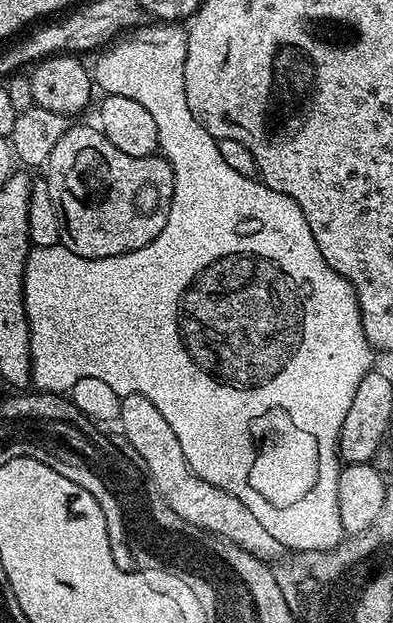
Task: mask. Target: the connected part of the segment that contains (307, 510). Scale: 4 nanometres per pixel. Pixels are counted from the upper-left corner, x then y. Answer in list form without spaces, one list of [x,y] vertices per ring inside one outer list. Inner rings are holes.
[[[164,21],[156,22],[155,25],[156,27],[147,27],[148,25],[140,26],[138,29],[132,30],[126,37],[112,42],[106,49],[100,50],[97,55],[99,60],[96,61],[95,67],[93,63],[93,79],[97,84],[98,90],[100,87],[100,92],[109,95],[120,95],[121,97],[133,97],[133,101],[145,105],[145,109],[153,116],[153,121],[157,121],[159,151],[163,158],[167,160],[167,164],[173,169],[173,197],[171,198],[171,205],[165,212],[165,218],[162,220],[155,240],[136,251],[130,251],[117,257],[90,259],[89,257],[81,257],[77,253],[70,251],[68,247],[60,245],[58,247],[37,247],[28,254],[27,264],[25,265],[25,277],[23,278],[23,300],[25,301],[25,309],[27,310],[27,320],[31,326],[31,383],[36,392],[67,393],[70,392],[74,383],[83,377],[97,377],[98,380],[105,381],[119,396],[140,395],[149,401],[153,401],[153,405],[157,405],[157,410],[161,412],[161,417],[165,417],[165,421],[169,421],[169,426],[173,428],[173,433],[177,433],[177,441],[181,441],[181,453],[185,453],[187,464],[191,466],[193,473],[197,473],[197,477],[209,481],[209,485],[217,485],[217,489],[225,489],[225,493],[233,493],[233,497],[237,497],[237,501],[241,501],[241,505],[245,505],[245,509],[249,509],[249,513],[253,513],[253,517],[257,517],[257,521],[261,521],[261,525],[265,525],[265,530],[272,537],[277,537],[277,541],[281,541],[281,545],[288,552],[332,550],[345,536],[343,526],[341,525],[341,513],[337,513],[337,481],[339,480],[339,472],[341,470],[341,460],[339,457],[341,421],[345,421],[345,413],[349,413],[349,405],[353,402],[353,393],[357,393],[357,385],[361,385],[361,377],[365,377],[367,372],[372,370],[373,367],[373,363],[371,363],[373,348],[371,342],[365,337],[363,318],[359,312],[359,302],[355,296],[354,289],[351,288],[351,283],[345,281],[345,277],[338,275],[325,261],[325,257],[321,257],[321,249],[317,249],[317,241],[309,229],[309,221],[305,221],[305,213],[301,213],[297,201],[285,197],[285,193],[277,193],[273,189],[269,189],[258,178],[250,179],[249,177],[241,177],[241,173],[235,172],[226,161],[221,161],[221,149],[218,142],[199,124],[197,117],[193,117],[193,109],[189,109],[189,101],[185,101],[187,27],[176,25],[174,22]]]

